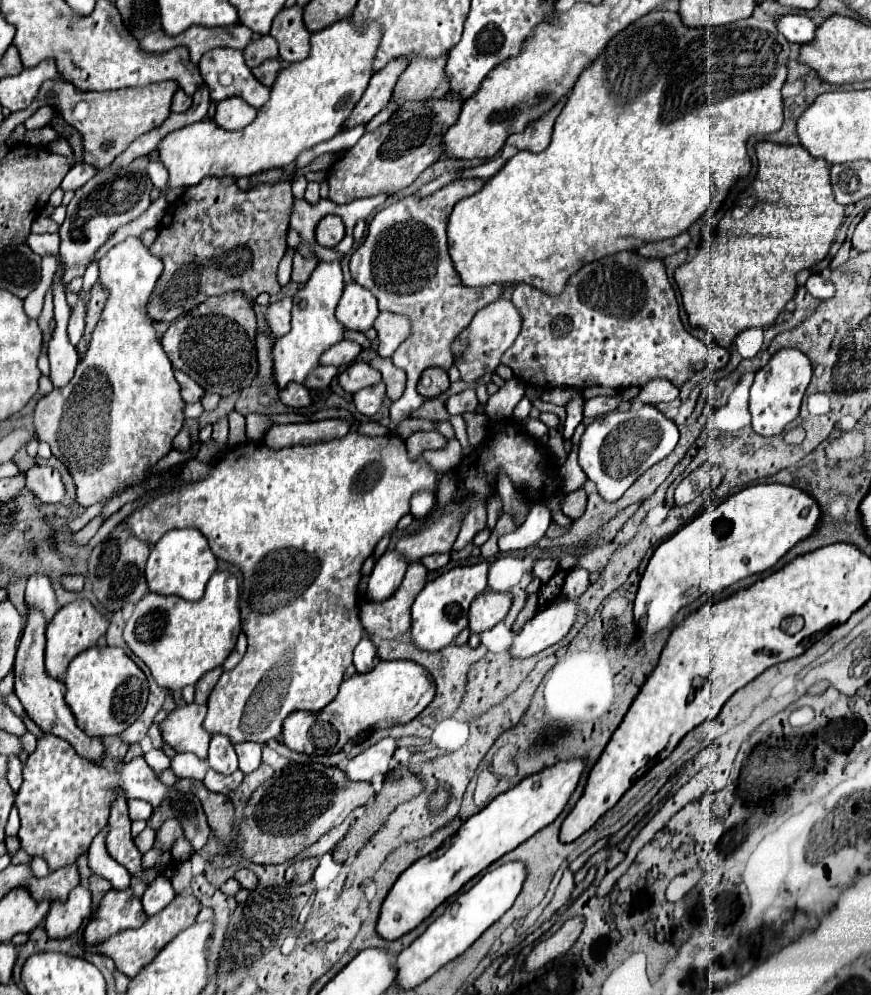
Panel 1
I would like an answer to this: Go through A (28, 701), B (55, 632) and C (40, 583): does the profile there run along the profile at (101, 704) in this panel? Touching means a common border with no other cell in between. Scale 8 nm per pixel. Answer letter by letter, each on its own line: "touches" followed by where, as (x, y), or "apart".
A: touches (74, 716)
B: touches (75, 656)
C: apart

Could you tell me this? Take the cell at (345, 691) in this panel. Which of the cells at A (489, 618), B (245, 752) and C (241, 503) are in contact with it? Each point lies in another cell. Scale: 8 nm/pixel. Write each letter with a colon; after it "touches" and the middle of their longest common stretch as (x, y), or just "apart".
A: apart
B: apart
C: touches (309, 711)

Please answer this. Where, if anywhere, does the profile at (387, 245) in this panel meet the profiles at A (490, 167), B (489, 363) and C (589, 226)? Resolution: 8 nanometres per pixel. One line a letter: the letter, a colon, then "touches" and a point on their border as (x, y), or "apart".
A: touches (473, 177)
B: touches (467, 327)
C: touches (448, 244)

